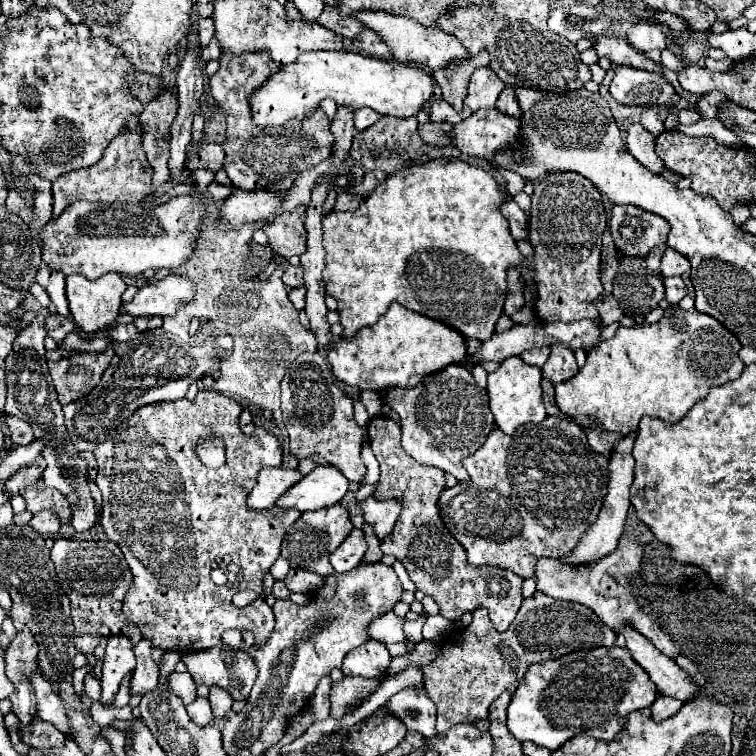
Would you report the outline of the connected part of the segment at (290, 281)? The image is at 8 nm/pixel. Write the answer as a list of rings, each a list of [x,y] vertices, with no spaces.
[[[277,254],[271,258],[271,262],[283,268],[283,282],[289,288],[303,286],[303,268],[301,266],[293,266],[293,264],[289,264],[289,260],[285,260],[283,256],[277,256]]]

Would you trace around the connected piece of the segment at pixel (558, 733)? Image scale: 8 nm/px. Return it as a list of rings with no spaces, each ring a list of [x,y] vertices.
[[[593,648],[583,652],[573,652],[555,660],[547,660],[545,664],[533,664],[527,670],[527,676],[523,678],[523,684],[513,694],[513,700],[507,708],[507,728],[509,732],[519,740],[531,740],[539,746],[545,746],[549,750],[557,750],[567,740],[575,736],[591,736],[595,740],[613,742],[617,734],[623,732],[625,720],[633,710],[647,708],[657,698],[657,686],[651,682],[647,672],[633,660],[631,652],[627,648]]]

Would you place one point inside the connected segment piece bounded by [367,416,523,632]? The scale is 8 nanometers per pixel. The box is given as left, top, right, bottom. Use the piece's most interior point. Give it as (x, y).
(437, 563)

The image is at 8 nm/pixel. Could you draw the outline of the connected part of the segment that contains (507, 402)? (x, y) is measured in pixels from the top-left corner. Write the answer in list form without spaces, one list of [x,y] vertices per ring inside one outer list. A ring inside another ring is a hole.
[[[511,356],[503,360],[495,372],[489,372],[487,394],[489,394],[491,412],[495,416],[495,424],[505,434],[513,434],[517,426],[527,422],[541,422],[547,416],[541,400],[541,370],[525,364],[519,356]]]

